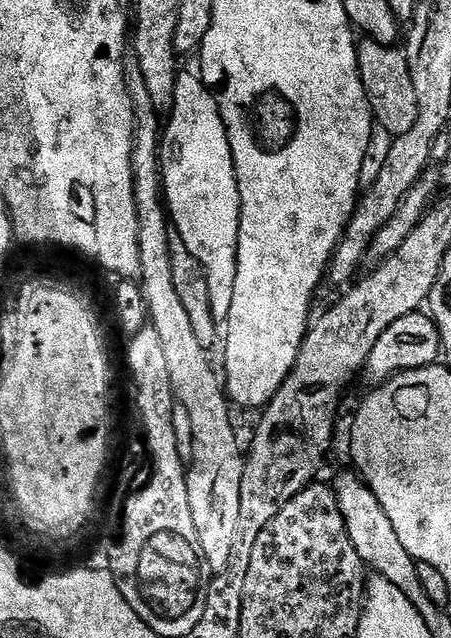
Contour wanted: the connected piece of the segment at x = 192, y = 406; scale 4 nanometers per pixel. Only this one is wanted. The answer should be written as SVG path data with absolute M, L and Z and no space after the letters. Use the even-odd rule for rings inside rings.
M129 61L125 64L125 81L129 85L129 96L133 102L133 112L135 113L135 133L133 134L133 152L131 153L131 165L133 166L133 188L135 189L135 213L139 221L139 261L141 262L141 274L139 282L143 289L143 297L149 306L149 323L155 329L155 333L159 333L159 341L163 345L163 354L167 361L167 373L171 373L171 385L173 386L173 393L176 402L183 405L183 409L187 409L188 415L191 417L192 432L194 434L194 453L191 456L191 463L187 466L185 472L185 480L187 481L187 497L191 501L191 518L195 520L195 530L199 533L199 545L203 548L203 557L209 563L210 572L216 573L223 569L223 565L227 565L228 558L231 557L231 545L235 542L235 528L239 525L239 489L243 485L243 469L245 468L245 455L243 454L243 447L237 444L237 431L233 428L233 419L229 416L229 407L231 408L231 400L223 386L222 376L213 368L213 363L209 360L210 352L203 348L195 337L194 330L191 327L191 320L187 317L186 307L183 306L181 298L178 296L178 291L175 290L174 278L171 277L171 260L170 260L170 246L168 244L168 235L171 230L171 220L167 214L165 200L163 198L163 184L161 182L161 136L163 134L163 125L159 118L159 112L153 106L151 101L151 93L147 93L147 85L143 81L143 73L139 69L136 61Z

